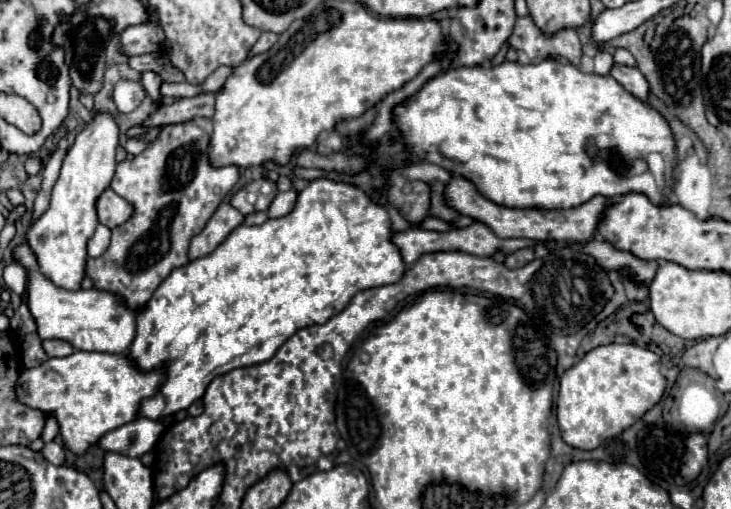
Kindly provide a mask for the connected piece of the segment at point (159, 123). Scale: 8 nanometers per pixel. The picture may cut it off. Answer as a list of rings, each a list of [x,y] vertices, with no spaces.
[[[201,93],[197,97],[179,99],[171,105],[161,105],[145,121],[149,127],[165,127],[171,123],[181,123],[199,117],[211,117],[215,113],[215,93]]]

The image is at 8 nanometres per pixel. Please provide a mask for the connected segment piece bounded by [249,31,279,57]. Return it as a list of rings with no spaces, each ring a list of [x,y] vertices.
[[[261,33],[261,37],[257,39],[257,43],[251,47],[251,51],[249,51],[249,57],[255,57],[255,55],[259,55],[259,53],[265,53],[267,49],[271,49],[275,43],[277,43],[277,39],[279,39],[279,35],[277,33]]]

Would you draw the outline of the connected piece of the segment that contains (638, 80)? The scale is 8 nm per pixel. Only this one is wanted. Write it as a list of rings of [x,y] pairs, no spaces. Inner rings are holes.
[[[613,65],[611,75],[635,97],[639,97],[641,101],[647,101],[649,97],[649,83],[643,77],[643,73],[637,67],[621,67],[621,65]]]

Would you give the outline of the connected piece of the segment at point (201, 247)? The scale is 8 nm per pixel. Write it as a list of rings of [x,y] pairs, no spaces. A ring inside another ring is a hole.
[[[221,203],[219,209],[213,213],[213,217],[209,219],[209,223],[205,225],[205,229],[195,235],[191,239],[191,247],[189,247],[189,259],[195,261],[199,257],[209,255],[211,251],[215,251],[215,247],[219,243],[225,241],[225,237],[243,223],[243,215],[229,203]]]

